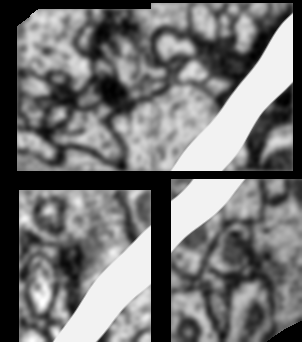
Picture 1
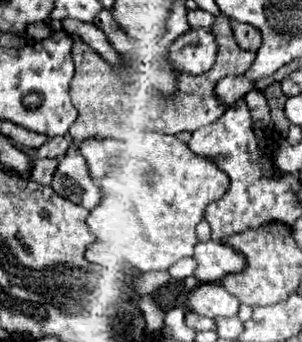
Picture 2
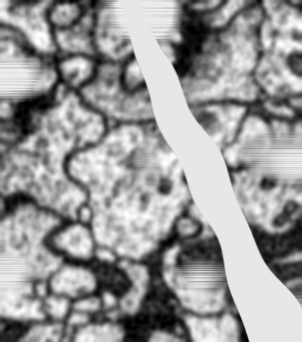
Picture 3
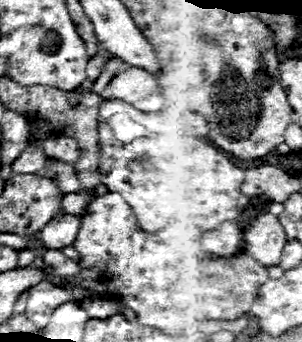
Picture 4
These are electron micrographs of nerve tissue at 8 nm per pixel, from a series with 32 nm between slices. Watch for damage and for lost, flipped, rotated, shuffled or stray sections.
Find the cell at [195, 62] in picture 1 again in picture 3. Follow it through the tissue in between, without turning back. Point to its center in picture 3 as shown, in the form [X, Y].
[105, 256]

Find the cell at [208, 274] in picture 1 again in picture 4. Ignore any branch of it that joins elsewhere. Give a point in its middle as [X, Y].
[96, 66]

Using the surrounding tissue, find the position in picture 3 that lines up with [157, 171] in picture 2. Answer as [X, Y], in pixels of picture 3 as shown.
[128, 162]

